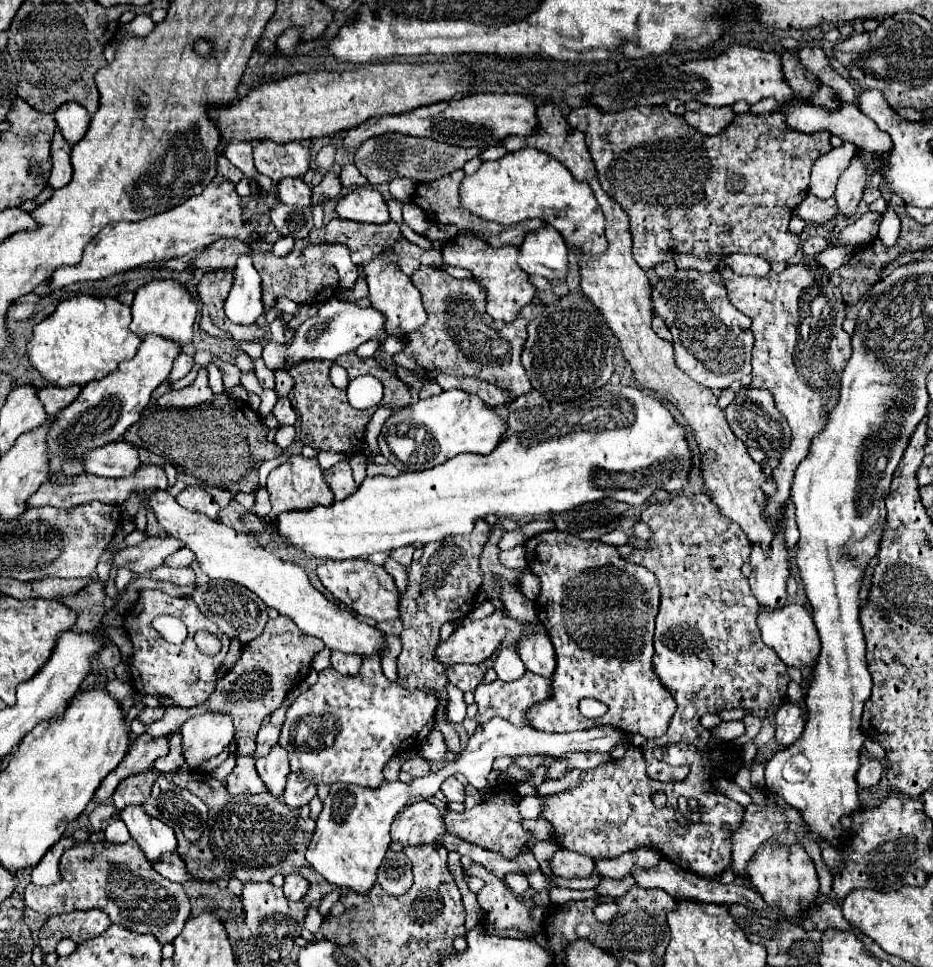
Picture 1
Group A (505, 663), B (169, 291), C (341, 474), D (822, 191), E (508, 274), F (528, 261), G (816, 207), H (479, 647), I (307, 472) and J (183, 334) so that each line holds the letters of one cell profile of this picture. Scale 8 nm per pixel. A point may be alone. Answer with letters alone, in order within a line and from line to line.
A
B J
C
D
E
F
G
H
I

